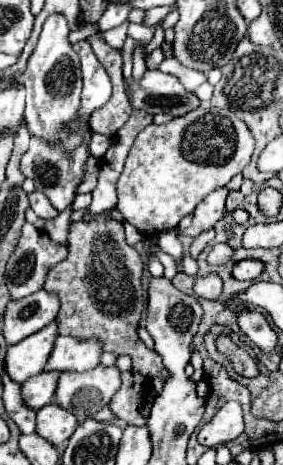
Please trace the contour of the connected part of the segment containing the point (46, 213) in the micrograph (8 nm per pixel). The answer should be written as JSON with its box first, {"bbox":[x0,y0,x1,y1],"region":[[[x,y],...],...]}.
{"bbox":[28,191,58,219],"region":[[[40,191],[28,193],[28,201],[30,201],[32,211],[34,211],[38,217],[42,217],[42,219],[54,219],[54,217],[58,215],[58,211],[50,205],[48,197],[46,197],[44,193],[40,193]]]}

